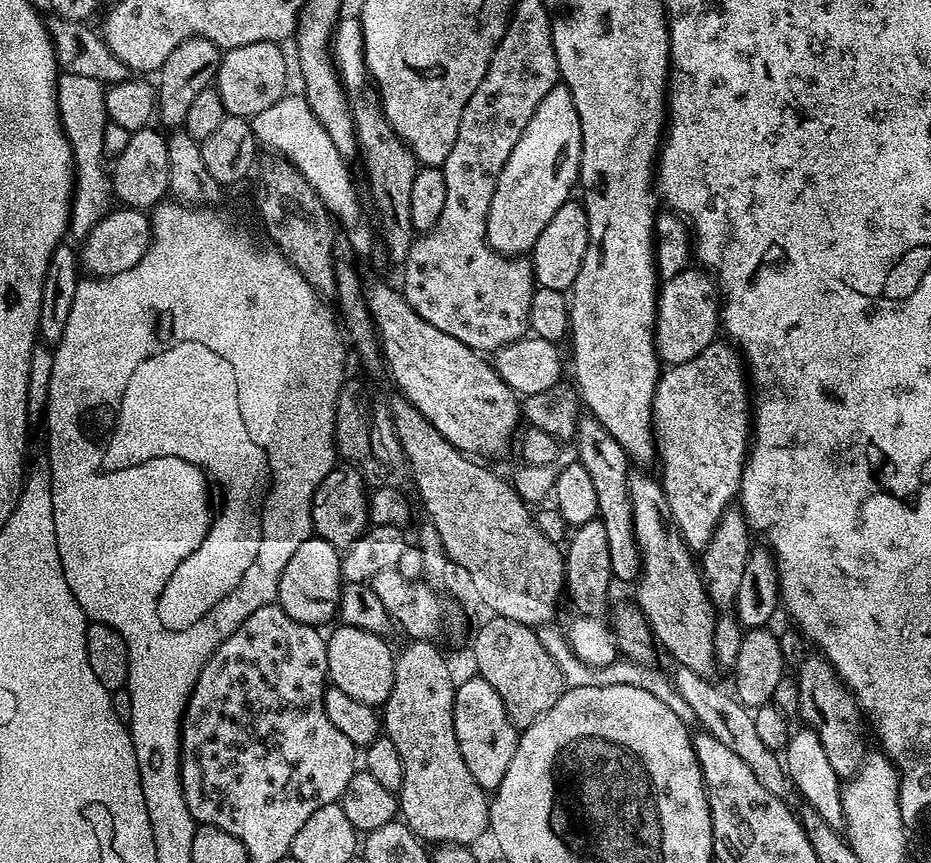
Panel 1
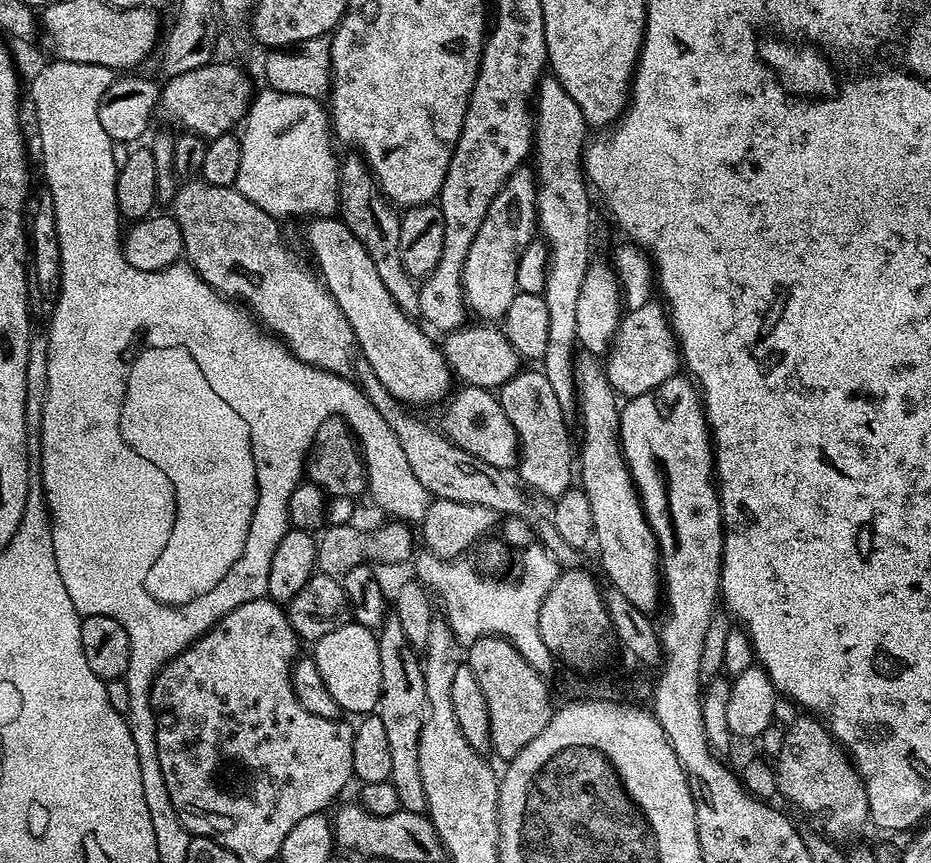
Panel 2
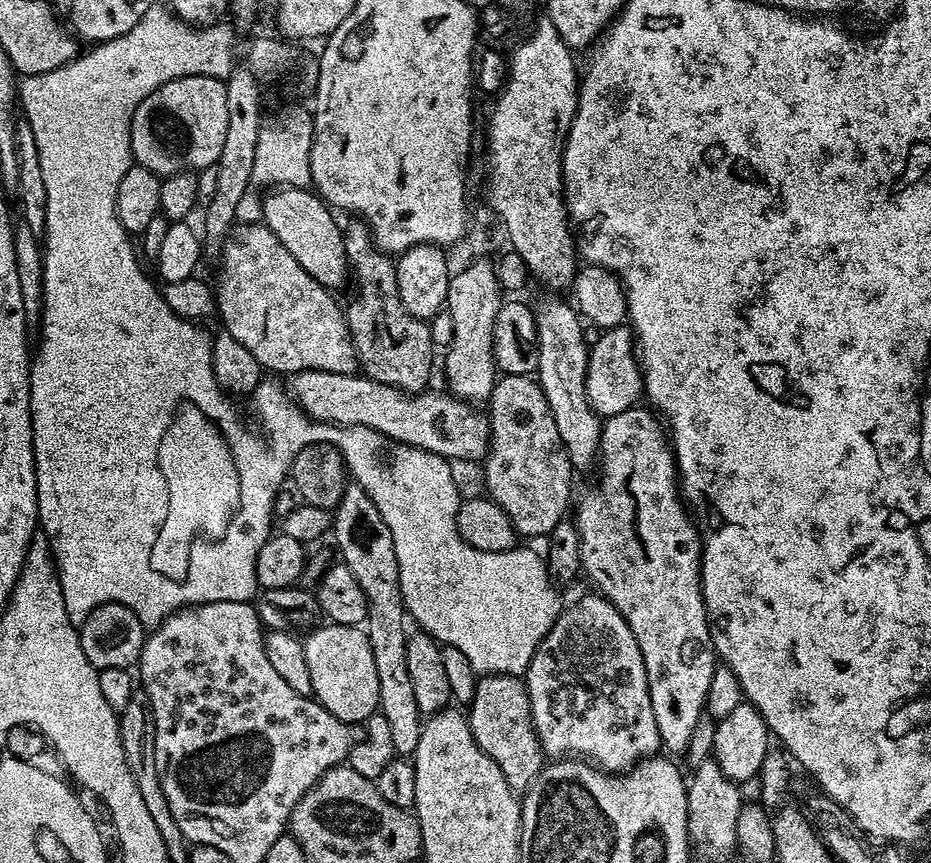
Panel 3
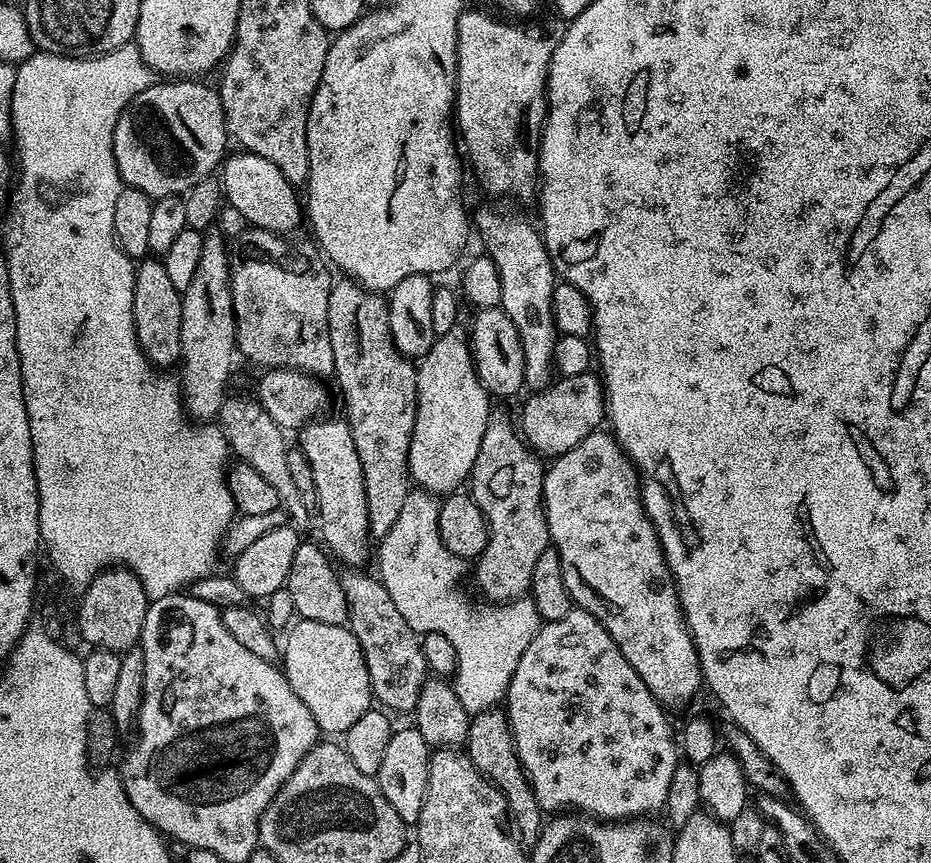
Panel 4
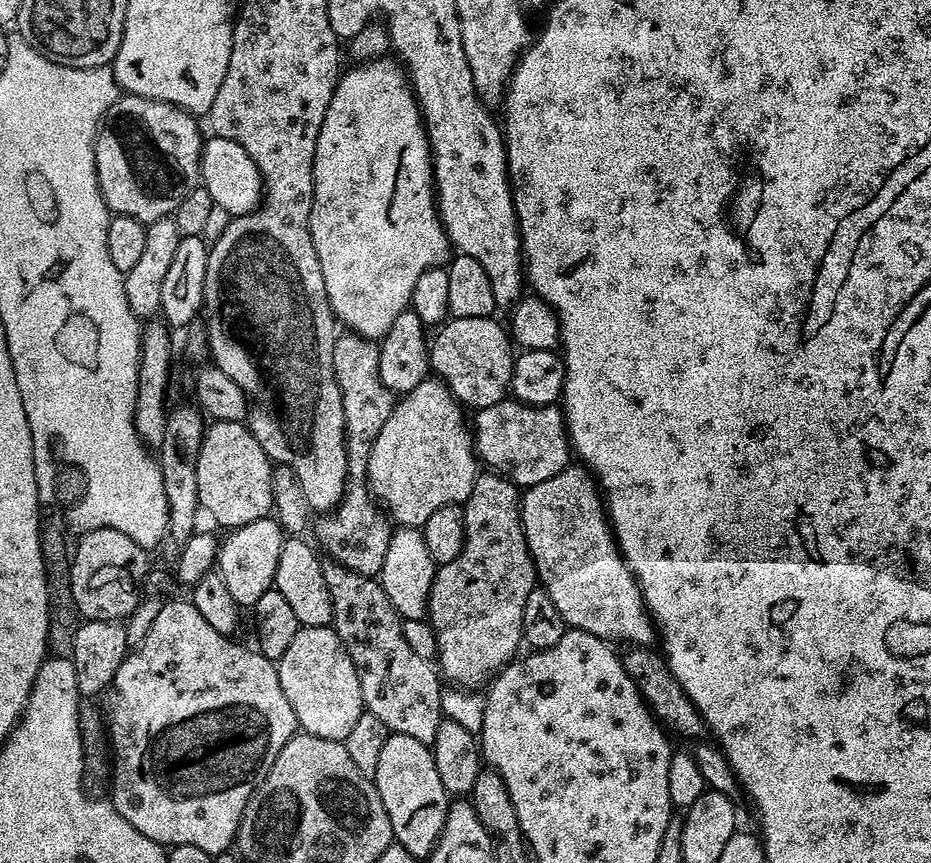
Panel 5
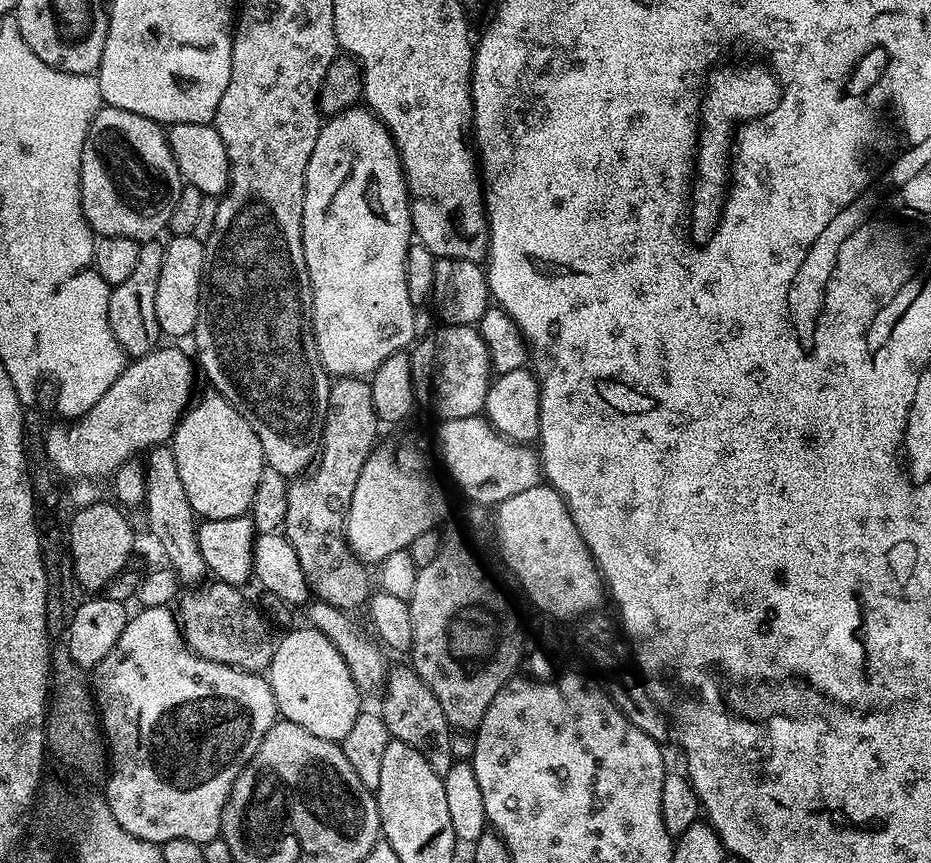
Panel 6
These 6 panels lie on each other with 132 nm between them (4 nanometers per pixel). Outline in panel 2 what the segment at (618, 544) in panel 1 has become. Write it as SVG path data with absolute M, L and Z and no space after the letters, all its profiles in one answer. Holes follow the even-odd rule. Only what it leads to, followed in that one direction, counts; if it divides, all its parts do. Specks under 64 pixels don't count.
M548 74L541 79L534 101L534 175L536 177L536 219L538 232L548 245L548 277L543 290L550 310L550 335L542 371L546 382L554 386L562 414L571 417L577 411L576 357L578 355L578 294L592 256L592 200L590 185L584 179L584 135L590 125L584 121L578 102L566 94L562 82Z

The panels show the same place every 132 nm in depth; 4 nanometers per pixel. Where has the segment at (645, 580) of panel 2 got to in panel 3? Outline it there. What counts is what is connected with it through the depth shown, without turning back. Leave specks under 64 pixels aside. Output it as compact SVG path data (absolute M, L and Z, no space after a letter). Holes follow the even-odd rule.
M544 294L534 304L536 333L538 334L538 366L534 379L540 384L546 402L550 402L550 414L558 425L558 434L568 451L573 469L588 468L597 463L600 450L601 417L590 406L586 398L586 370L588 369L588 349L584 340L582 317L567 299L559 300L559 295Z

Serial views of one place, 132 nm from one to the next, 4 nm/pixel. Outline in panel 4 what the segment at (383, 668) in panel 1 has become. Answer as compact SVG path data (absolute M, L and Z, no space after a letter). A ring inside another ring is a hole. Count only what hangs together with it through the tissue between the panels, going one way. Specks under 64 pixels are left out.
M296 622L288 641L282 644L282 671L288 680L294 694L306 706L306 710L314 718L317 729L321 733L336 732L343 734L362 718L362 714L369 711L373 703L371 682L368 681L367 666L364 665L363 653L359 644L347 627L338 624Z

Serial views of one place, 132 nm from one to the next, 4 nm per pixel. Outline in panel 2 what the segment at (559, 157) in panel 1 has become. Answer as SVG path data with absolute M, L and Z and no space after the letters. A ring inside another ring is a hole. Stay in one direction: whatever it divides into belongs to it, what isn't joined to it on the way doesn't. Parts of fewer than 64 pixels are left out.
M521 166L502 190L498 190L494 202L490 202L490 210L470 246L470 254L466 254L462 277L464 303L473 317L481 316L484 322L503 321L506 310L510 310L510 302L514 302L520 291L518 258L522 258L522 250L532 243L537 232L536 177L531 167Z

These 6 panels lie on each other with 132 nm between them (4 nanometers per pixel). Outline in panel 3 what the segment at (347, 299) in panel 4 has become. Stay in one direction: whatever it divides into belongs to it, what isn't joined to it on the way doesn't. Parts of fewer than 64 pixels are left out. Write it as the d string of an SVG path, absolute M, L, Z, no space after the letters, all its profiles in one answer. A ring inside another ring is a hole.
M352 218L349 221L349 224L346 224L343 229L344 249L354 284L356 280L356 293L353 294L352 301L346 304L346 315L359 367L362 369L363 375L382 382L386 386L401 388L404 392L423 392L429 387L428 379L432 376L434 345L429 321L414 318L406 310L406 306L402 306L393 257L376 245L367 224L359 218Z

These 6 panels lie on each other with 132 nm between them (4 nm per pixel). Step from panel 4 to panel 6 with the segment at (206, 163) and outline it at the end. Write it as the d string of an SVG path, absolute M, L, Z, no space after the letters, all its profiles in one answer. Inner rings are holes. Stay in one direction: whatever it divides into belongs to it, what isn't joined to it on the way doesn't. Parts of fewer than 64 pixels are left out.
M101 107L96 113L96 117L90 122L90 130L84 139L82 146L82 162L80 163L80 201L82 202L82 210L86 222L92 227L93 233L97 237L101 236L121 236L122 238L130 238L131 240L139 240L141 242L159 237L170 222L170 213L174 210L174 202L178 202L178 194L182 194L186 181L184 175L180 172L178 162L174 158L172 148L168 144L167 131L155 120L146 118L142 114L134 114L130 110L122 110L121 108Z

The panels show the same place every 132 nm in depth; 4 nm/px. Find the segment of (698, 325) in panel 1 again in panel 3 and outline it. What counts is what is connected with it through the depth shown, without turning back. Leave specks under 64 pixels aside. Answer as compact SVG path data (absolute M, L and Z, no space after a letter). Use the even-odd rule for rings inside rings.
M628 326L601 331L600 337L588 349L586 370L586 398L597 416L607 418L622 414L633 407L644 391L644 377L640 375L640 362L634 351L634 337Z

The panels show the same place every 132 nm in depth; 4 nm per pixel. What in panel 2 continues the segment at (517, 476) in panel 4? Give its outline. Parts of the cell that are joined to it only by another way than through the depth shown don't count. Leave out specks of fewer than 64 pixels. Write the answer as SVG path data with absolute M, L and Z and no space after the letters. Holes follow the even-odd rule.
M522 370L498 389L500 405L502 410L506 410L506 418L514 422L514 430L518 434L520 443L520 462L518 465L518 480L525 489L537 492L540 496L545 496L548 502L554 502L557 498L574 484L574 440L568 437L569 417L562 414L562 406L558 406L558 397L554 394L554 386L546 382L543 371L528 372Z

